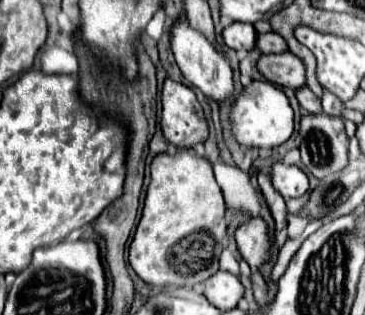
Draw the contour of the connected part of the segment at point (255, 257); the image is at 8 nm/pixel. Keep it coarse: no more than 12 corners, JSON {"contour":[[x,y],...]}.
{"contour":[[262,218],[236,228],[236,244],[250,268],[268,260],[268,228]]}

